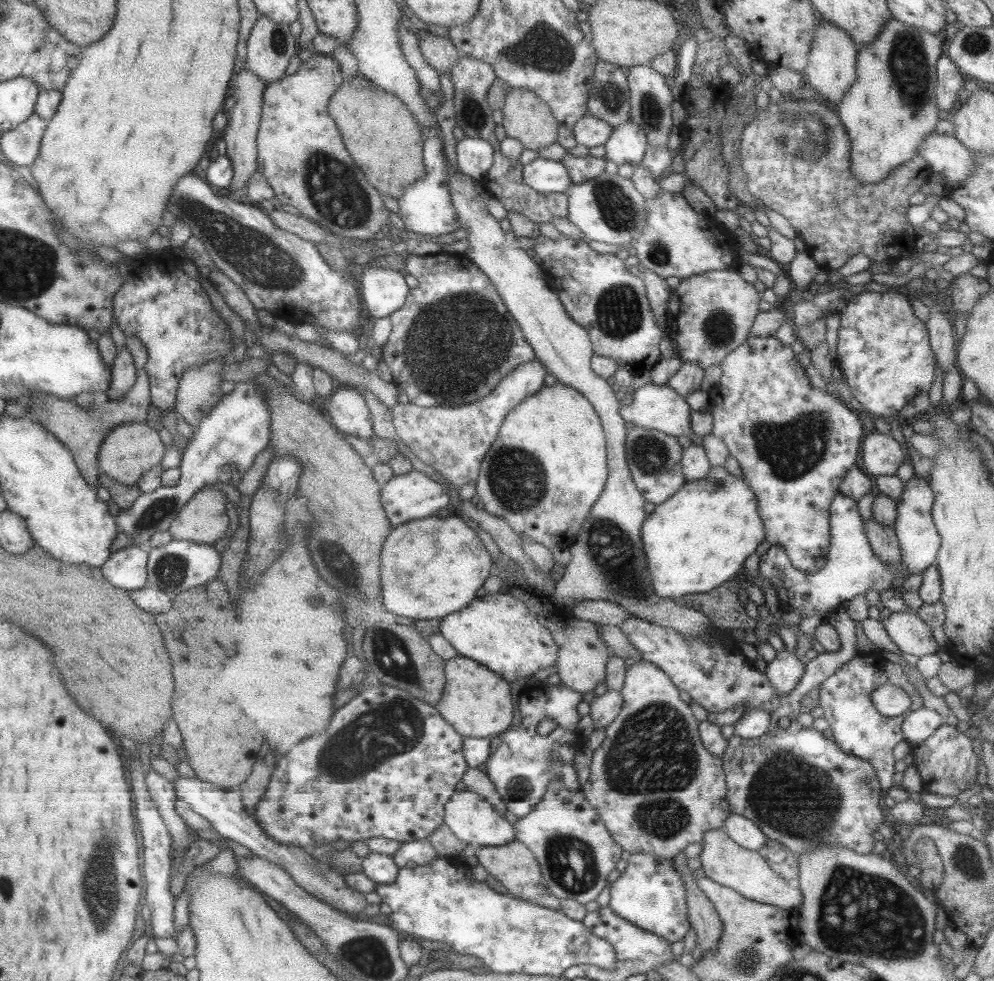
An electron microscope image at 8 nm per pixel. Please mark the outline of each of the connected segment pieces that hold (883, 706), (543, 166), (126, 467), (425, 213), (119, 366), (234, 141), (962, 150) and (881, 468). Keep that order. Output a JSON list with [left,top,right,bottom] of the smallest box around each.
[[869,684,911,717],[522,157,573,193],[99,422,167,485],[398,128,461,236],[103,348,136,400],[224,70,266,203],[920,132,976,185],[862,432,905,476]]

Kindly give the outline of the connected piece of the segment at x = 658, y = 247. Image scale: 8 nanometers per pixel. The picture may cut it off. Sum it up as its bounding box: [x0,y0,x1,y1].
[629,190,743,279]

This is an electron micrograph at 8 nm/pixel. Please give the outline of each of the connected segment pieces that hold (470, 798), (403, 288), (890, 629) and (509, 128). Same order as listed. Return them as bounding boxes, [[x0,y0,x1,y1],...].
[[444,789,515,846],[361,267,410,318],[881,612,938,657],[501,88,558,151]]

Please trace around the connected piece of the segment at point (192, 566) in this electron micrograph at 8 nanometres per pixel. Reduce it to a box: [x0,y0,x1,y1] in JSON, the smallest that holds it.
[147,538,222,600]

